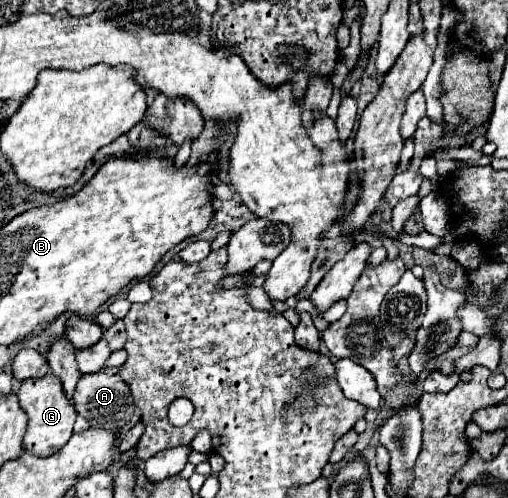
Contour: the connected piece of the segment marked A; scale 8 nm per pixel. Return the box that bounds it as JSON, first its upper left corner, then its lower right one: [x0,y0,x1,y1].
[72,372,134,428]

